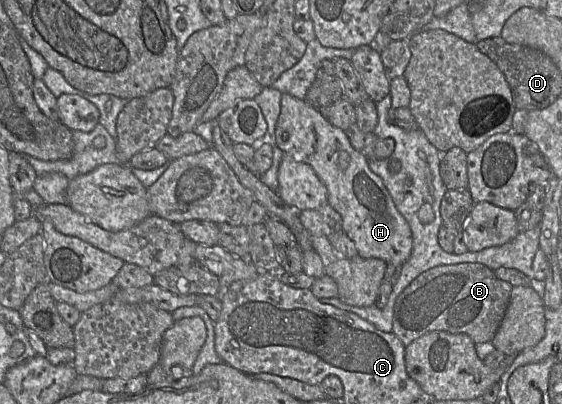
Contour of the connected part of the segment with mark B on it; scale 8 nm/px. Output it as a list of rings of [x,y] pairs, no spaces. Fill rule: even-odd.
[[[462,263],[434,267],[415,278],[397,297],[394,305],[393,329],[404,346],[424,334],[444,331],[466,334],[475,344],[492,342],[508,309],[513,286],[499,279],[495,272],[481,263]]]

